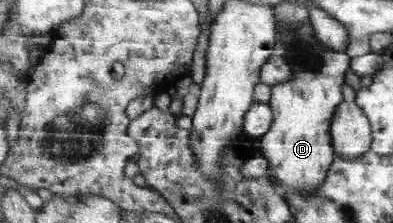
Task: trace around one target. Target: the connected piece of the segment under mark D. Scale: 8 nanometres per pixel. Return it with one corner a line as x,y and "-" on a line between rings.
309,20
303,24
295,24
293,28
278,28
278,42
279,48
281,48
284,54
288,57
289,64
292,65
293,78
287,83
279,83
275,87
272,87
272,100
269,104
273,108
275,119
271,130
260,140
260,153
263,153
264,156
268,159
268,176
272,177
275,180
275,183
277,183
277,181
278,183
282,183
284,187
288,187
288,191
317,191
325,183
331,166
336,162
337,153
333,147
332,123
336,114
337,106
339,106
341,101
344,100
345,71
347,71
347,69
351,69
352,58
349,57
347,53
329,51
328,49
322,47
322,45
319,43
319,40
317,40
317,31
315,28
313,28
313,24
311,24
311,21

